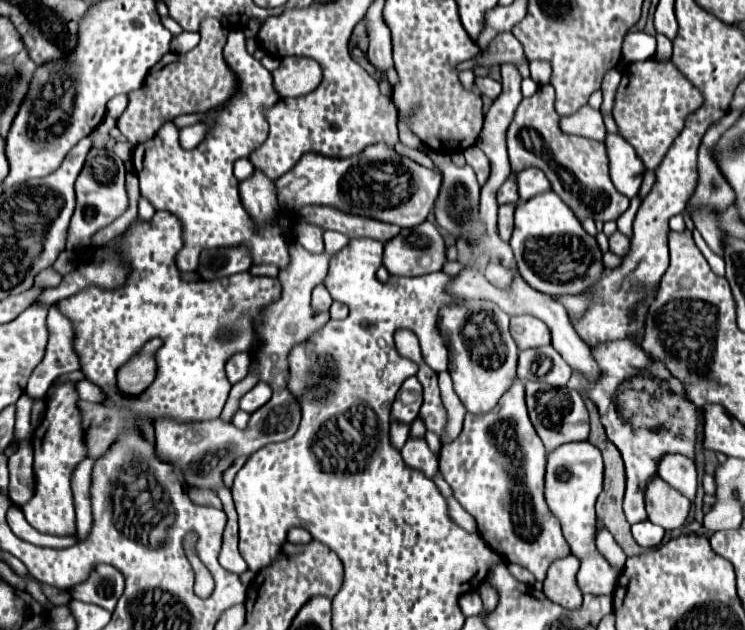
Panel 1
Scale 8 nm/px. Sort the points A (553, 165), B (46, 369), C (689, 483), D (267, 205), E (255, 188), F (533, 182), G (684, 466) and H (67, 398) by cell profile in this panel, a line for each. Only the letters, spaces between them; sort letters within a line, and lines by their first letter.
A
B
C G
D E
F
H

